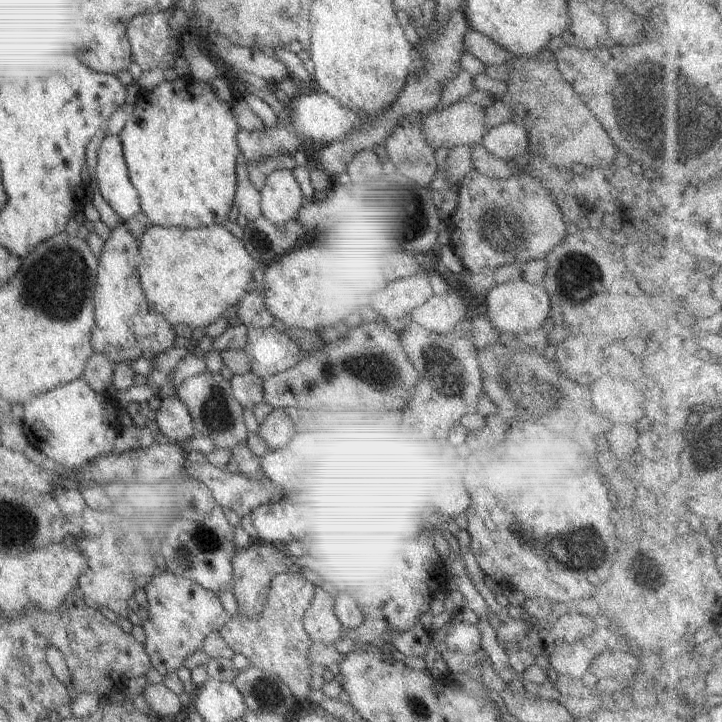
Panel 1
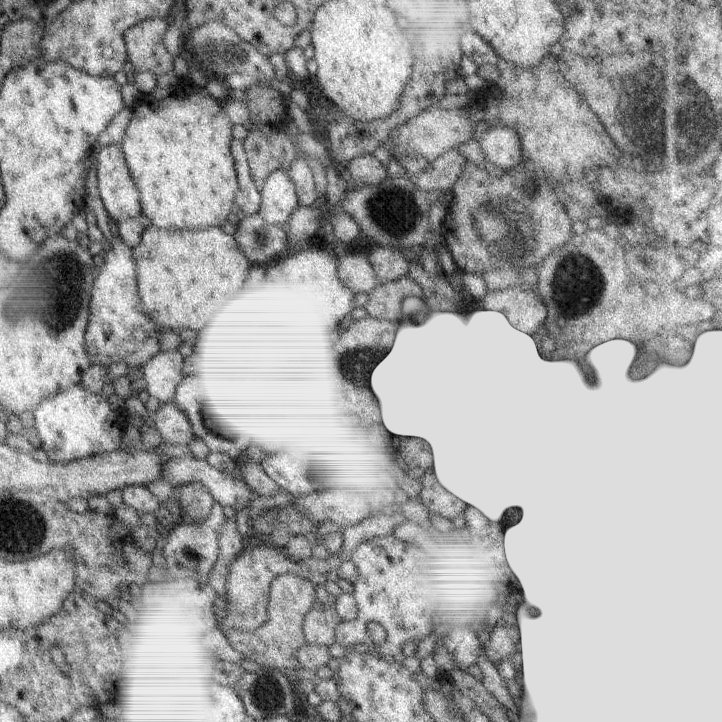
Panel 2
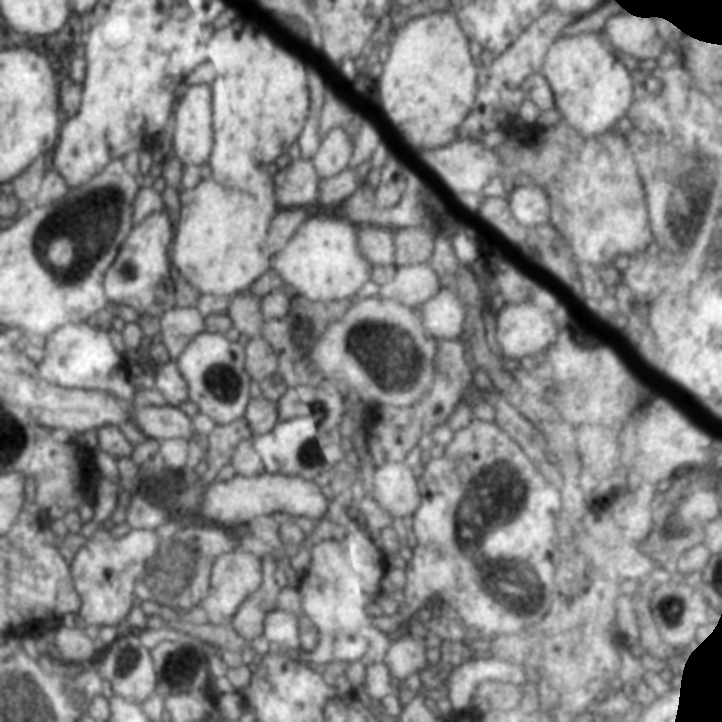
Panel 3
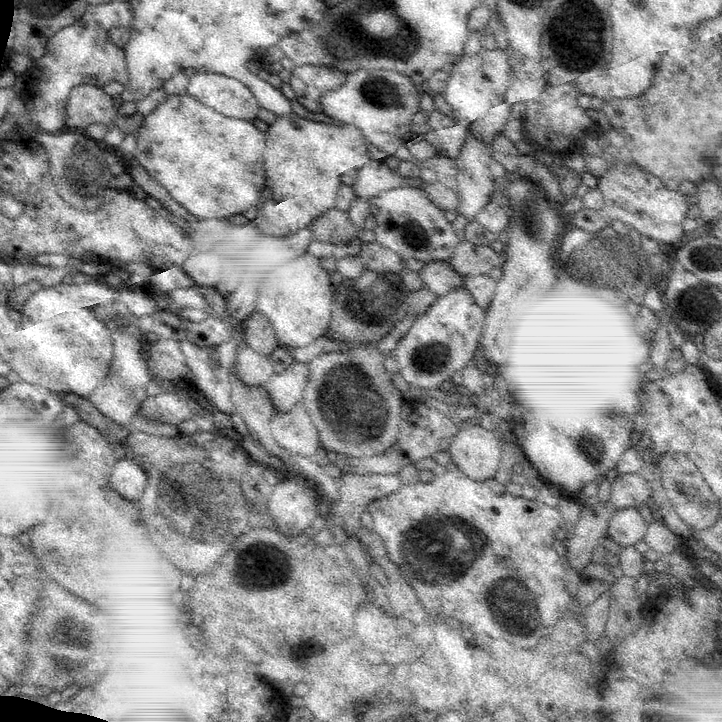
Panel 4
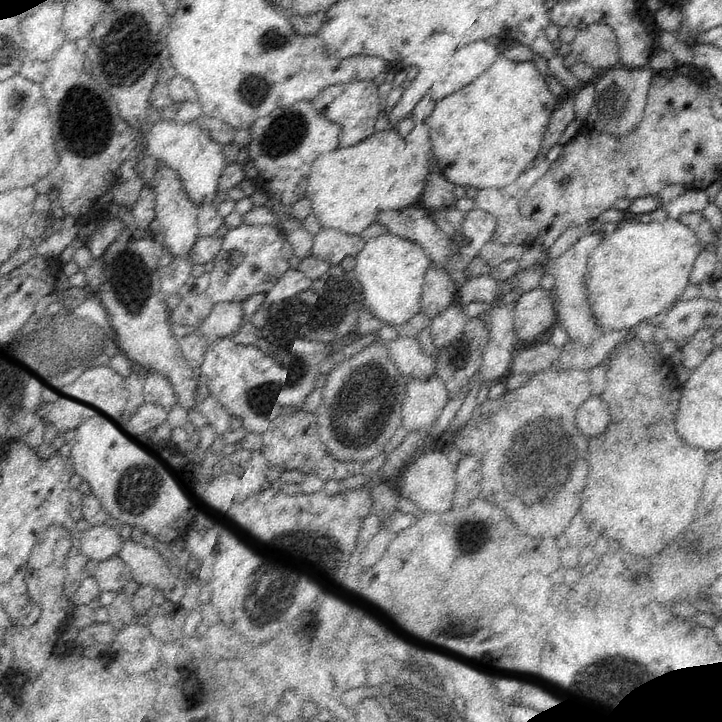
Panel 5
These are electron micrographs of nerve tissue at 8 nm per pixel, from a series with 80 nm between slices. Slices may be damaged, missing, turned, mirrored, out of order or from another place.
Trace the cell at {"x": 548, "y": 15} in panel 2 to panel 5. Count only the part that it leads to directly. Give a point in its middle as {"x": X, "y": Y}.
{"x": 714, "y": 402}

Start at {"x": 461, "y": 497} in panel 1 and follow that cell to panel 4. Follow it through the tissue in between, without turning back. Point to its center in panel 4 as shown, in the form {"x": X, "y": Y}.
{"x": 475, "y": 451}

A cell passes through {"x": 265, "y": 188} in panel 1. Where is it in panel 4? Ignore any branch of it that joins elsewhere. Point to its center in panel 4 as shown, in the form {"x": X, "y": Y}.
{"x": 204, "y": 268}

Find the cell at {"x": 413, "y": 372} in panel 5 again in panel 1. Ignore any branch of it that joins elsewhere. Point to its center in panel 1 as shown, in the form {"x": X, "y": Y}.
{"x": 393, "y": 301}

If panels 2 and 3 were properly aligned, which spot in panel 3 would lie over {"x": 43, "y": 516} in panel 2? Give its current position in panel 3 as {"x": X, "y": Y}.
{"x": 19, "y": 431}

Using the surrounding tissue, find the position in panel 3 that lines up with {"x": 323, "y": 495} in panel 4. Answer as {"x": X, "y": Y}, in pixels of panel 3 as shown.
{"x": 490, "y": 364}

